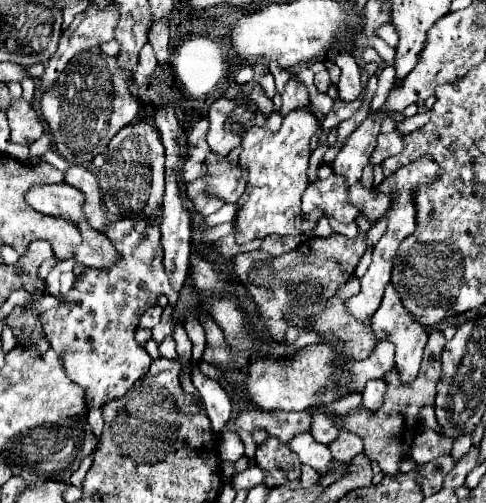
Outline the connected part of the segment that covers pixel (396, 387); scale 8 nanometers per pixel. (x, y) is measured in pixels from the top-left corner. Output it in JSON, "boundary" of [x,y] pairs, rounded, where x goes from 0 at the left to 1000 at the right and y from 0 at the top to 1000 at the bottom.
{"boundary":[[[891,656],[883,664],[883,680],[874,688],[874,704],[870,704],[870,724],[862,736],[862,748],[833,763],[821,751],[821,736],[805,736],[800,744],[792,744],[792,759],[796,759],[796,783],[788,795],[788,807],[776,819],[763,815],[739,815],[739,819],[722,819],[714,827],[702,827],[706,839],[698,839],[698,847],[710,847],[714,855],[739,863],[751,879],[751,903],[759,915],[776,918],[784,926],[784,934],[796,946],[821,946],[821,926],[833,911],[842,911],[846,895],[850,895],[850,875],[854,867],[866,859],[866,835],[862,835],[862,819],[870,807],[879,803],[895,803],[895,759],[907,748],[907,700],[916,692],[920,676],[912,668],[912,660]]]}

